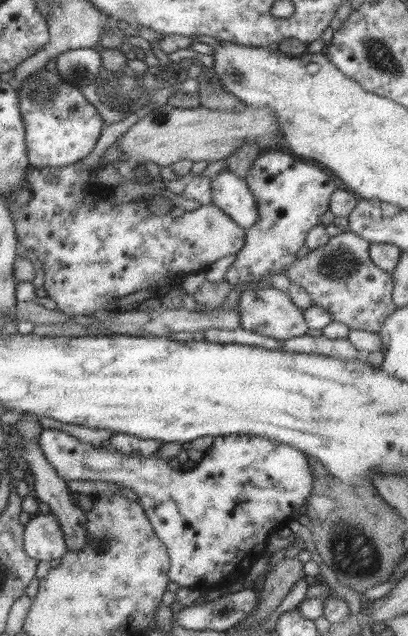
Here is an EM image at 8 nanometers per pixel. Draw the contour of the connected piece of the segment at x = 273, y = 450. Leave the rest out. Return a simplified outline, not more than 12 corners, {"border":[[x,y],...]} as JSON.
{"border":[[60,430],[37,437],[64,480],[132,490],[168,580],[244,578],[312,490],[308,457],[214,437],[170,467]]}

